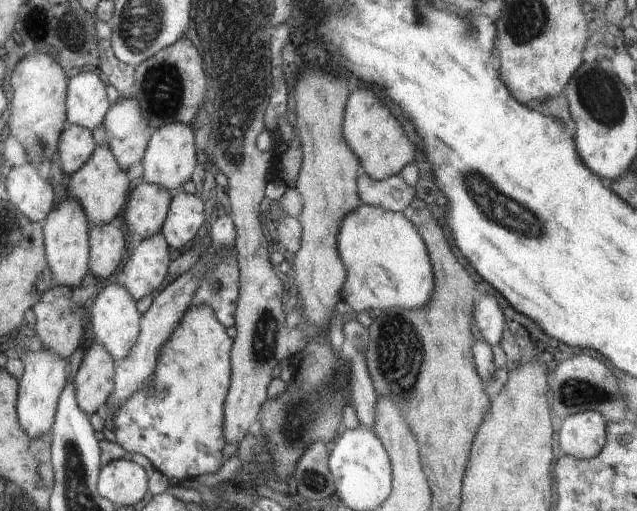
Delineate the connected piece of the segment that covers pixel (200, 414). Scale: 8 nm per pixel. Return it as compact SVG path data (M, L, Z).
M191 306L188 308L182 319L172 330L171 336L160 347L155 370L149 384L144 384L142 388L133 389L134 392L126 399L126 403L114 413L114 433L118 445L132 454L140 453L140 455L144 455L152 463L153 467L162 473L164 477L167 477L168 480L178 479L181 482L182 480L194 480L198 475L204 475L205 473L216 473L222 466L222 449L226 445L225 437L223 436L224 399L228 395L231 382L232 366L230 354L232 344L233 339L228 336L225 325L222 325L217 320L212 308L208 306Z

